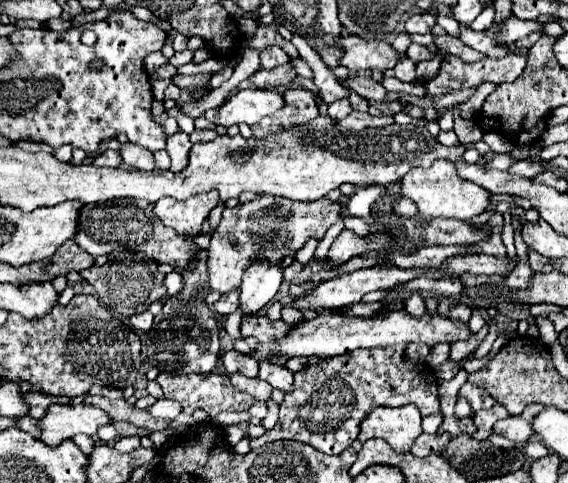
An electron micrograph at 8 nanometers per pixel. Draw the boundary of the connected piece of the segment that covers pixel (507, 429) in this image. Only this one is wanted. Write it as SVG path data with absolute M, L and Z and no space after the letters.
M530 404L530 406L526 406L526 410L520 416L508 416L506 420L498 420L498 424L494 424L494 432L516 444L526 444L534 434L532 420L542 410L544 410L544 406Z

